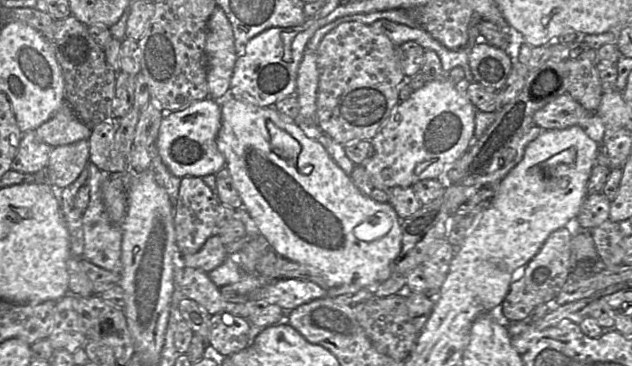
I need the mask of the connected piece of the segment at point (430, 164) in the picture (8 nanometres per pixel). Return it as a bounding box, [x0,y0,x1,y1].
[362,74,477,187]

